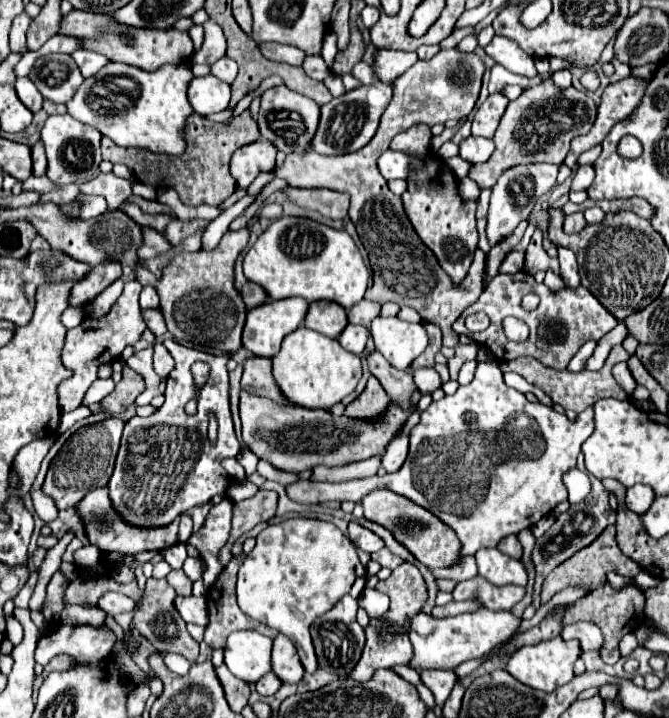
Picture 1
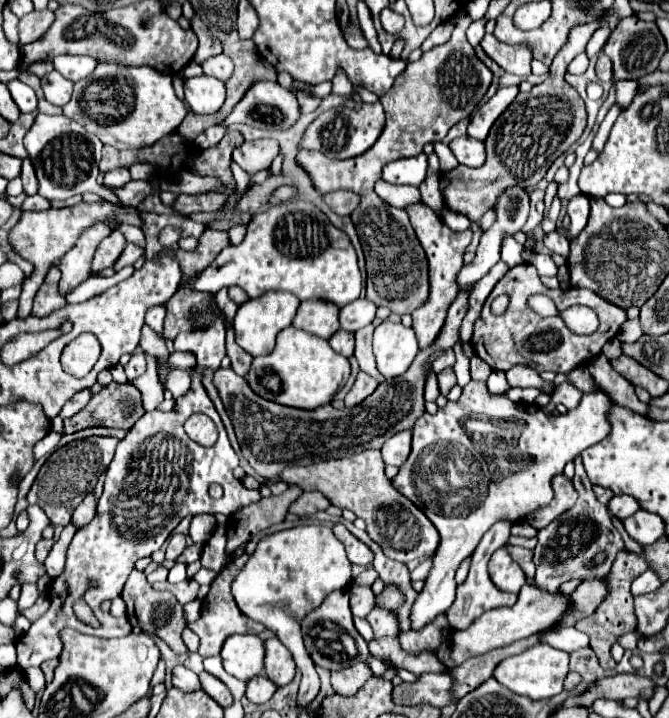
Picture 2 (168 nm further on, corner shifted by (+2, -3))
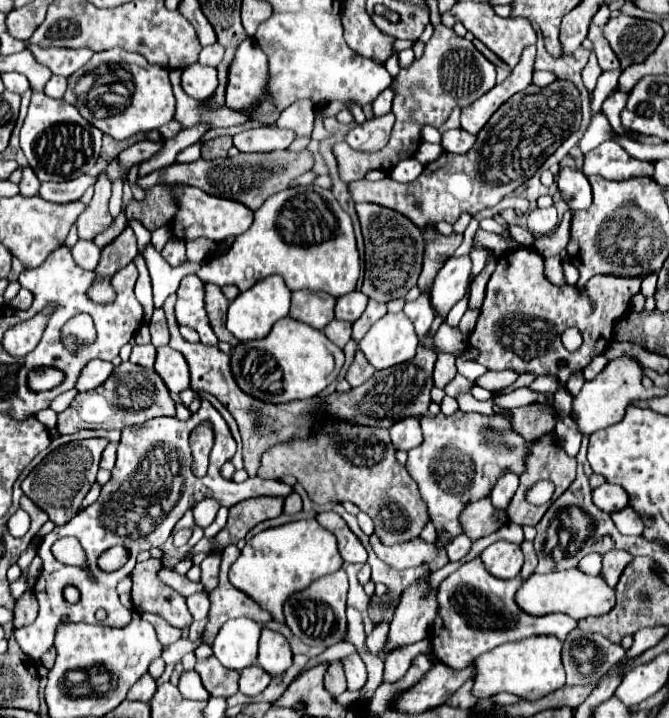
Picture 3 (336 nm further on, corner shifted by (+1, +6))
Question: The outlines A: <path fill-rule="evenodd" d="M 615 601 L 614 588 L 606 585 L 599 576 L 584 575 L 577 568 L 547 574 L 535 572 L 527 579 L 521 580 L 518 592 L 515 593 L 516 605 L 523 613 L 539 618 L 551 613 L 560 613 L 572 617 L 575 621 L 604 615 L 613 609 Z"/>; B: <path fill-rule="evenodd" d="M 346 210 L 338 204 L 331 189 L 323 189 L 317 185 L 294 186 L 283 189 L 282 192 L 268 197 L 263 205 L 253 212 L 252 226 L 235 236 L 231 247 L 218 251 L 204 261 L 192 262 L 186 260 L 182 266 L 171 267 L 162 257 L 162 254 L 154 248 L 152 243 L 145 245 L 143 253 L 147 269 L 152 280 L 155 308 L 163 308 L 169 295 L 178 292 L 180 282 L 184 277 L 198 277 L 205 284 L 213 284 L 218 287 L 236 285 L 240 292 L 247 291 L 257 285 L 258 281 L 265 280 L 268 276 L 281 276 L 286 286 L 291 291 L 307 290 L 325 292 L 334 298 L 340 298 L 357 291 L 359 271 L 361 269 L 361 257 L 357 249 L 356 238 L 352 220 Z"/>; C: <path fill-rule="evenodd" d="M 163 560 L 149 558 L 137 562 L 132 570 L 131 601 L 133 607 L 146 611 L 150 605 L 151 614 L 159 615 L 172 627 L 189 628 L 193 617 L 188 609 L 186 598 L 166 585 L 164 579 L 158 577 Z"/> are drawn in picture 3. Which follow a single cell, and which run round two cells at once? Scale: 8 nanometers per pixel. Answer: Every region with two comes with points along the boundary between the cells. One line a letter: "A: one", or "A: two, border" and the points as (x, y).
A: one
B: one
C: one

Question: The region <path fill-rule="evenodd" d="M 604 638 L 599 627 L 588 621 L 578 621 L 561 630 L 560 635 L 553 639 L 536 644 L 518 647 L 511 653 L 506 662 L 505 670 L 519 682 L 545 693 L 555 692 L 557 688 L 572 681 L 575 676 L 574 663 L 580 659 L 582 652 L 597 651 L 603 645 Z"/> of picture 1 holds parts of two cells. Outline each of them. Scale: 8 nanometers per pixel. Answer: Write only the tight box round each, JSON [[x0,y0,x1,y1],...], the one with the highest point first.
[[561,621,604,652],[505,635,582,693]]

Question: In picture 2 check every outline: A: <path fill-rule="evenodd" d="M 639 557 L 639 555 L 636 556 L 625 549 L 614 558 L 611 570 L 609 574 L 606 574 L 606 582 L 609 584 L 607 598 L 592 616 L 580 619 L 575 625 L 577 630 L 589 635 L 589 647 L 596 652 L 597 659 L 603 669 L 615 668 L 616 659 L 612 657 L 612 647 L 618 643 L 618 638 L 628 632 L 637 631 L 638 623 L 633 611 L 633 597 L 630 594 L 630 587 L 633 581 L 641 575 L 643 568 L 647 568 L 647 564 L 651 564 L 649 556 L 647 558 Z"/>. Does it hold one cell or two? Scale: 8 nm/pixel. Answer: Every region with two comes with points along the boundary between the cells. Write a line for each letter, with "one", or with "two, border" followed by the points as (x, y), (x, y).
A: one

